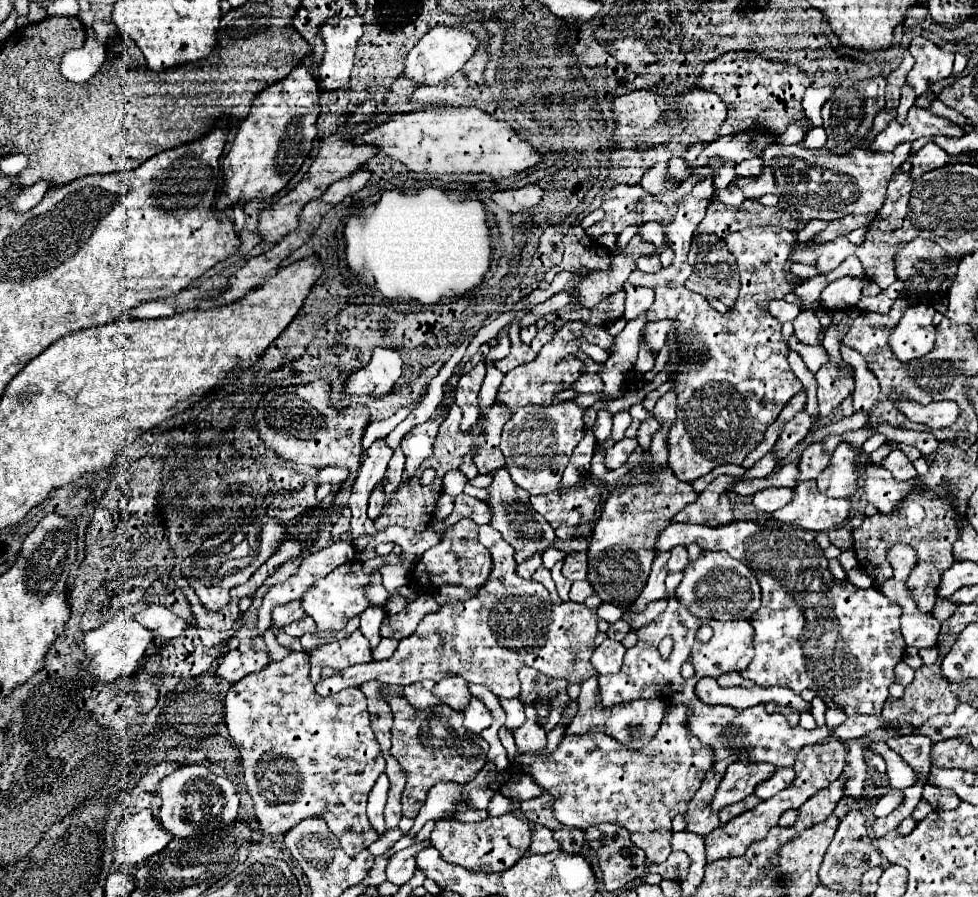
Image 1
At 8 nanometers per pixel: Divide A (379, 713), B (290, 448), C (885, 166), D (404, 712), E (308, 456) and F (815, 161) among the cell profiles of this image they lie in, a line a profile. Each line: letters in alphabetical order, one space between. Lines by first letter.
A
B E
C F
D

